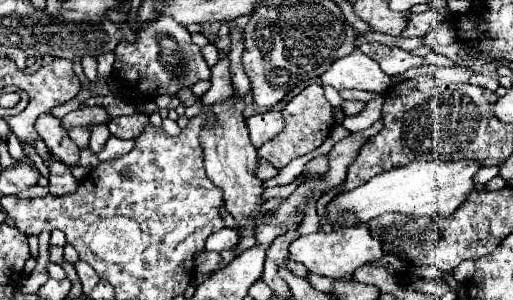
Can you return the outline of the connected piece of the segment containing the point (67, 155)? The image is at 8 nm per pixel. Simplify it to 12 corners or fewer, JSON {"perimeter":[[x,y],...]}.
{"perimeter":[[41,114],[35,130],[57,160],[79,162],[79,148],[59,118]]}

